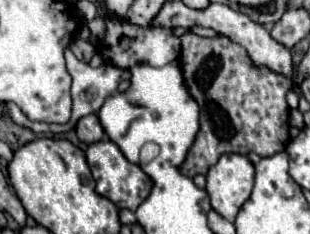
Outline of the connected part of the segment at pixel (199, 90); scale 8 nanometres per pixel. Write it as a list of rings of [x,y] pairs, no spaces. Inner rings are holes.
[[[186,33],[180,39],[182,51],[178,63],[186,89],[200,107],[200,129],[180,165],[180,173],[188,177],[206,175],[224,153],[248,155],[256,151],[260,157],[268,157],[286,149],[290,141],[290,107],[286,103],[286,93],[292,89],[292,81],[266,67],[254,65],[244,47],[232,43],[224,35],[206,39]]]

